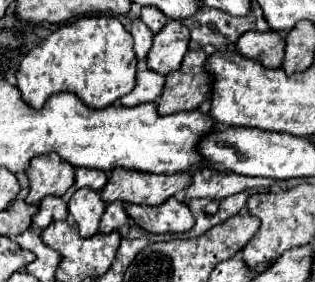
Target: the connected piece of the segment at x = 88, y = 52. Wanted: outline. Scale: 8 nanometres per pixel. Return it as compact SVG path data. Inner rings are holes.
M84 16L68 22L20 60L16 78L22 98L32 108L42 108L52 94L72 92L90 108L112 106L134 88L136 62L146 58L152 48L152 36L154 34L140 16L132 22L130 32L112 16ZM130 34L134 36L134 48Z

